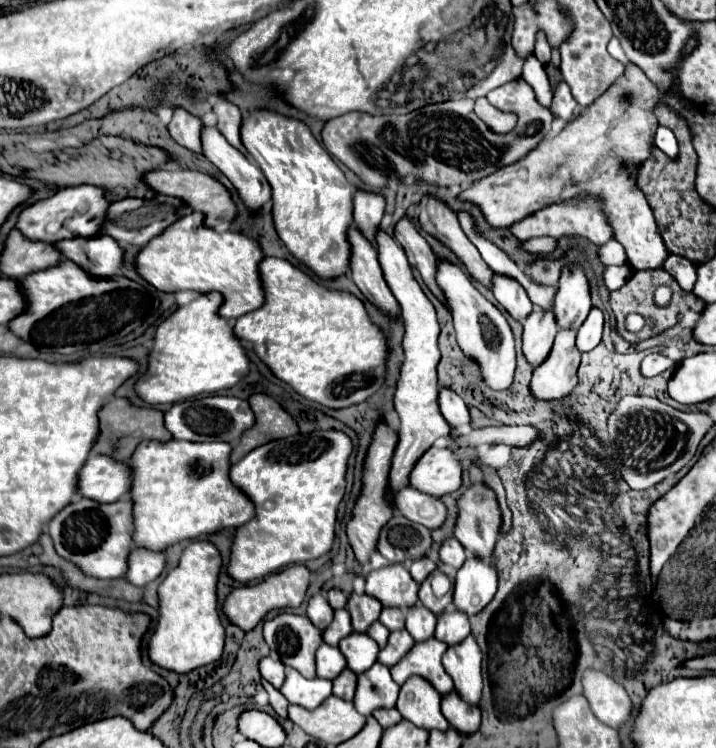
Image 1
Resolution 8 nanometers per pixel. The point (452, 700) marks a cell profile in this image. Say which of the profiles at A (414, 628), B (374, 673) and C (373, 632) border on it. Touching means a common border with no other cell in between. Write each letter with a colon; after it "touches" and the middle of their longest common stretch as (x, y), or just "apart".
A: apart
B: apart
C: apart

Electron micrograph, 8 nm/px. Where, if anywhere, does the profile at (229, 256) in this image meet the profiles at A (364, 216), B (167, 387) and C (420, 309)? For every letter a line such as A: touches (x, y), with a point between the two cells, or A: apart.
A: apart
B: touches (220, 304)
C: apart

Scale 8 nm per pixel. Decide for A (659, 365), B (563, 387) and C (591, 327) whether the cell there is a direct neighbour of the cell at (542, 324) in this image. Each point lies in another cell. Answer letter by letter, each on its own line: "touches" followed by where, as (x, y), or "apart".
A: apart
B: touches (550, 350)
C: apart

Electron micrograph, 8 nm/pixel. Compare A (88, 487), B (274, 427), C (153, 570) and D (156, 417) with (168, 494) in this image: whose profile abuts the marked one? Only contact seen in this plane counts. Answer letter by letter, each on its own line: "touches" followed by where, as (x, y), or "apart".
A: touches (129, 476)
B: touches (229, 455)
C: touches (147, 549)
D: touches (146, 439)

